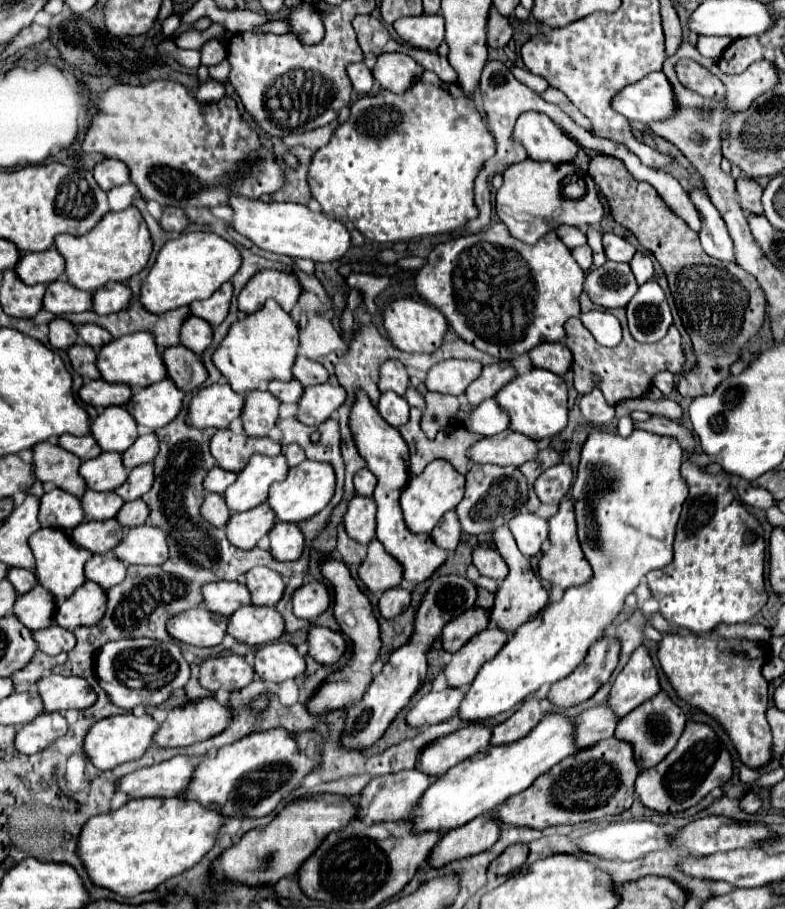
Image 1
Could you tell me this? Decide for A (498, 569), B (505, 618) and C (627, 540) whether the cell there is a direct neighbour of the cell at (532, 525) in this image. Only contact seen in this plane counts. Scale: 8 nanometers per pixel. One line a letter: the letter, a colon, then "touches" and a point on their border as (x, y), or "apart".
A: apart
B: touches (517, 543)
C: apart

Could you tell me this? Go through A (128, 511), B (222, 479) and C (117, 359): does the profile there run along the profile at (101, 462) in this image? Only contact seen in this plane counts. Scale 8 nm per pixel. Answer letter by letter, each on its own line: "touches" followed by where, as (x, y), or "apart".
A: apart
B: apart
C: apart

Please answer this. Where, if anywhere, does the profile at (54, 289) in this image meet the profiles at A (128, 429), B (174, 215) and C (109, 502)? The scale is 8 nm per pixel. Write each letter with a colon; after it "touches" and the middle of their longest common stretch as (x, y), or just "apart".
A: apart
B: apart
C: apart

